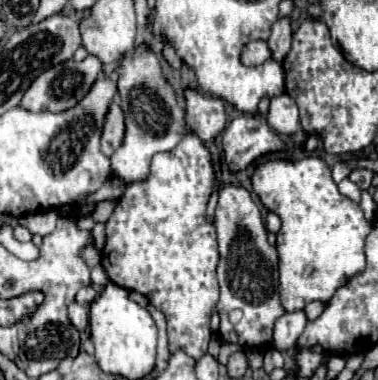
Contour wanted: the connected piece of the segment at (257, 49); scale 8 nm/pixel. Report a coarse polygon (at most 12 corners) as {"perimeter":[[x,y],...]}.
{"perimeter":[[253,40],[245,46],[241,60],[257,66],[269,60],[265,40]]}

